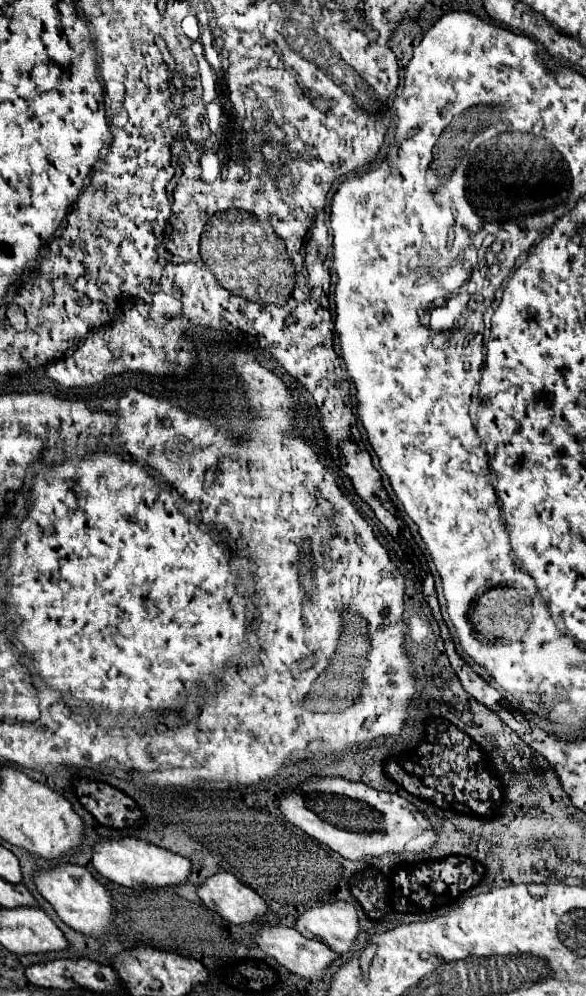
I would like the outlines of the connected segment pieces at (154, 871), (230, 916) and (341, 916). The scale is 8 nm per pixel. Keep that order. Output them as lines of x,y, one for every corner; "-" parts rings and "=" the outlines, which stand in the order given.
136,838
100,840
94,846
92,864
104,878
108,878
120,886
126,886
130,890
144,890
146,886
154,886
154,888
182,886
188,882
188,878
192,874
190,860
186,860
170,850
148,844
144,840
136,840
=
228,872
210,876
198,888
198,896
210,910
218,912
226,922
236,926
268,914
268,904
252,888
244,886
234,874
=
346,902
318,904
296,920
296,930
308,938
322,940
338,954
346,954
354,950
358,938
358,912

